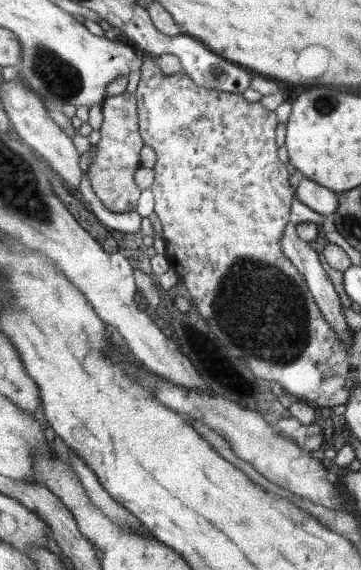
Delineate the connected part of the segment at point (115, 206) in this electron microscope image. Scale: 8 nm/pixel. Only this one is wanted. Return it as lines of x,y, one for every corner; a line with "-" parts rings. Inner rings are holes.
124,91
115,96
106,96
101,103
103,122
100,126
100,139
96,144
94,161
85,173
96,197
106,209
113,213
135,211
141,189
135,183
135,174
141,169
140,155
143,139
138,125
138,112
135,94

